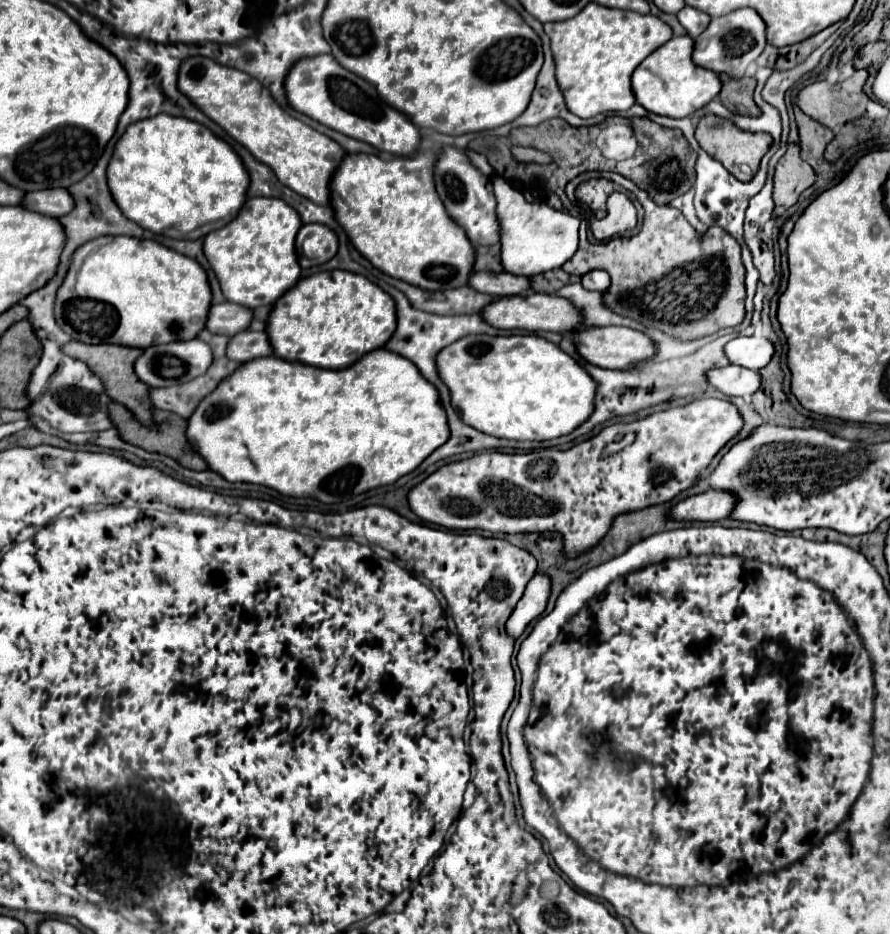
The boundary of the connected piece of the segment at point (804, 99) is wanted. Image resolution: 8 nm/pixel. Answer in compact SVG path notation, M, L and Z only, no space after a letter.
M861 69L861 71L855 71L855 75L853 75L851 79L845 79L845 81L841 81L841 83L837 83L837 85L829 85L827 81L817 81L817 83L813 83L813 85L807 85L807 87L799 93L797 105L799 105L811 119L823 123L823 125L829 127L829 129L837 129L837 127L841 127L843 123L847 123L847 121L851 121L851 119L859 119L859 117L865 115L865 105L867 105L869 97L865 95L863 85L865 85L867 77L869 77L869 73Z

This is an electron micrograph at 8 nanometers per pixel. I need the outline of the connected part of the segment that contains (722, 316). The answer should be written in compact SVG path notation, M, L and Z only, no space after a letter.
M593 171L580 174L567 184L565 189L567 197L571 201L576 201L575 190L579 183L597 178L597 176L611 179L637 195L639 203L645 209L643 227L633 237L611 239L617 233L633 229L637 223L635 207L629 201L629 197L625 193L611 193L607 199L607 215L603 219L595 219L595 217L589 219L591 233L597 239L609 239L609 241L607 243L603 241L599 245L579 241L577 253L563 265L563 271L571 273L571 275L585 275L587 271L593 271L593 269L605 269L611 275L611 287L605 293L605 303L609 309L617 311L619 315L633 317L633 319L641 321L645 327L657 327L657 329L661 329L669 335L677 335L681 339L695 339L695 337L703 337L703 335L715 333L725 327L739 325L745 319L745 265L741 261L741 245L737 243L737 239L733 235L727 235L727 231L721 231L721 227L709 227L709 231L705 235L697 235L695 229L681 215L679 209L675 209L671 205L655 205L653 199L643 189L639 189L629 179L613 172Z

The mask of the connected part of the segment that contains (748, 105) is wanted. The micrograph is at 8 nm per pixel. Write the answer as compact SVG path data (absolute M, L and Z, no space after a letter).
M721 75L721 81L723 89L719 93L719 99L727 109L735 109L737 113L745 115L759 115L759 107L753 101L753 89L757 85L755 77L731 79L729 75Z

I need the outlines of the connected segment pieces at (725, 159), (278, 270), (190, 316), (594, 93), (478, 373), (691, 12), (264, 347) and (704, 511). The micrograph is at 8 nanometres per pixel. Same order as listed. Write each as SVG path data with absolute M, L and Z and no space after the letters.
M705 115L699 119L697 129L695 129L695 139L713 159L723 163L723 167L729 173L733 173L739 181L751 181L755 177L759 163L761 163L761 157L771 147L771 135L743 131L743 129L735 127L735 123L729 123L729 119L723 119L717 115Z
M255 197L245 201L239 215L227 227L211 231L203 239L203 251L219 277L225 299L255 309L271 305L285 295L301 277L295 251L295 237L301 225L295 209L283 203L283 199Z
M99 237L85 247L81 245L75 255L65 283L57 291L55 317L57 323L81 343L115 343L125 347L147 349L151 345L165 345L173 341L195 339L207 323L211 309L211 287L205 269L191 257L163 247L151 239L135 237Z
M593 1L575 17L549 21L543 27L551 39L557 83L565 95L567 107L583 119L603 111L627 111L635 103L631 89L635 67L673 37L671 27L655 15L611 9Z
M467 335L455 343L451 343L449 347L445 347L439 355L437 355L437 369L441 379L447 383L447 387L451 389L451 403L455 405L455 409L461 413L463 421L487 435L493 437L503 437L503 439L515 439L515 441L547 441L547 439L555 439L555 437L563 437L569 435L571 431L575 431L577 427L581 427L587 421L587 415L591 415L591 411L595 411L595 381L591 379L591 375L587 375L587 371L565 351L561 351L559 345L539 337L539 335L509 335L509 337L491 337L491 335Z
M685 5L677 13L677 17L679 17L679 23L687 29L687 35L693 37L693 39L699 37L707 29L707 25L711 21L711 17L707 13L703 13L703 11L695 9L695 7L689 7L689 5Z
M257 331L237 333L227 347L227 357L235 359L239 363L257 359L257 357L269 357L269 355L273 355L273 347L271 347L265 331L261 331L261 333L257 333Z
M707 491L701 495L687 497L685 501L677 503L671 509L671 519L685 519L685 521L719 521L727 519L735 509L735 495L731 491Z

